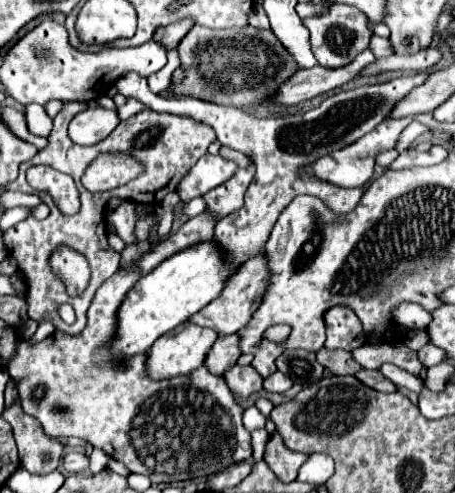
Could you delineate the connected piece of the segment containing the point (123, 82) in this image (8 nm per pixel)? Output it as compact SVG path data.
M417 73L411 77L399 77L387 83L367 85L353 91L343 91L333 97L327 97L321 107L315 107L303 115L287 115L277 119L257 119L243 109L235 107L221 107L199 99L165 99L147 87L147 79L141 75L123 75L115 87L121 95L129 99L137 99L145 107L153 111L167 111L173 115L189 115L195 119L201 119L203 123L209 123L217 139L223 145L229 145L237 151L253 151L253 157L257 159L257 175L249 185L245 193L245 205L239 211L233 211L225 219L221 219L215 227L217 243L227 251L227 257L253 257L257 255L263 245L267 243L267 237L271 233L271 227L275 225L279 213L283 211L283 191L293 191L295 195L317 195L319 199L325 199L325 203L335 213L349 213L359 203L363 189L343 189L333 183L321 181L317 177L309 177L305 173L305 167L325 155L329 151L345 147L349 143L355 143L359 137L373 131L377 125L381 125L385 119L389 119L395 105L409 95L415 87L423 85L427 81L429 73Z

